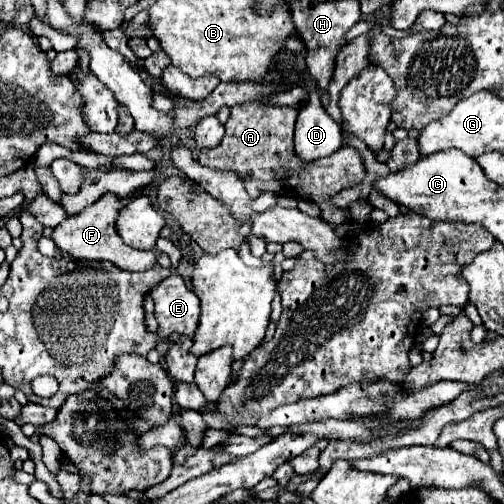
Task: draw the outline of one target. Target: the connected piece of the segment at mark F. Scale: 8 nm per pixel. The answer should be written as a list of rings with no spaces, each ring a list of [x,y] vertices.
[[[105,193],[99,201],[95,201],[93,205],[85,207],[81,213],[77,215],[71,215],[67,217],[59,227],[55,227],[53,231],[53,241],[55,245],[63,251],[63,253],[69,253],[77,259],[95,259],[95,261],[111,261],[115,263],[119,269],[123,271],[149,271],[157,265],[157,257],[159,253],[153,251],[153,253],[147,253],[147,251],[139,251],[139,249],[133,249],[129,245],[125,245],[117,233],[117,227],[115,227],[115,221],[117,221],[117,215],[121,213],[121,209],[125,207],[127,199],[123,197],[117,197],[113,193]]]

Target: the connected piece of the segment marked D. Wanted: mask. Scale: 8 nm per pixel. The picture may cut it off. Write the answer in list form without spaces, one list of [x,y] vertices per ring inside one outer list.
[[[317,87],[309,89],[309,97],[305,101],[305,105],[299,109],[299,117],[295,123],[295,151],[303,161],[315,161],[321,157],[327,157],[331,153],[335,153],[339,147],[343,145],[343,135],[341,135],[341,127],[325,113]]]

